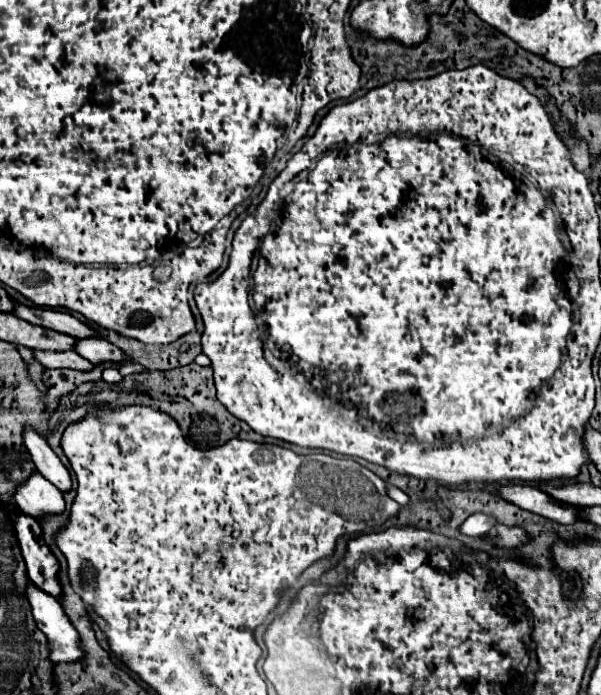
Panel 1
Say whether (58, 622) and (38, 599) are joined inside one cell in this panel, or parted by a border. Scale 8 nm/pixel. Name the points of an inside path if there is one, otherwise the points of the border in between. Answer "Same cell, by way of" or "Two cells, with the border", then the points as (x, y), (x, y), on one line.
Same cell, by way of (46, 610)

